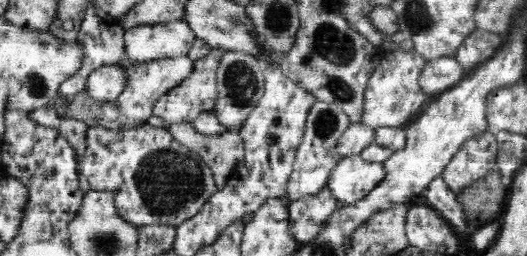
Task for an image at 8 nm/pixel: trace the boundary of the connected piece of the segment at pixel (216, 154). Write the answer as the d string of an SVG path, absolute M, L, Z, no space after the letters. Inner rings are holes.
M193 122L173 123L169 131L177 142L203 158L212 171L214 191L223 191L244 156L244 142L239 133L228 130L200 133Z

